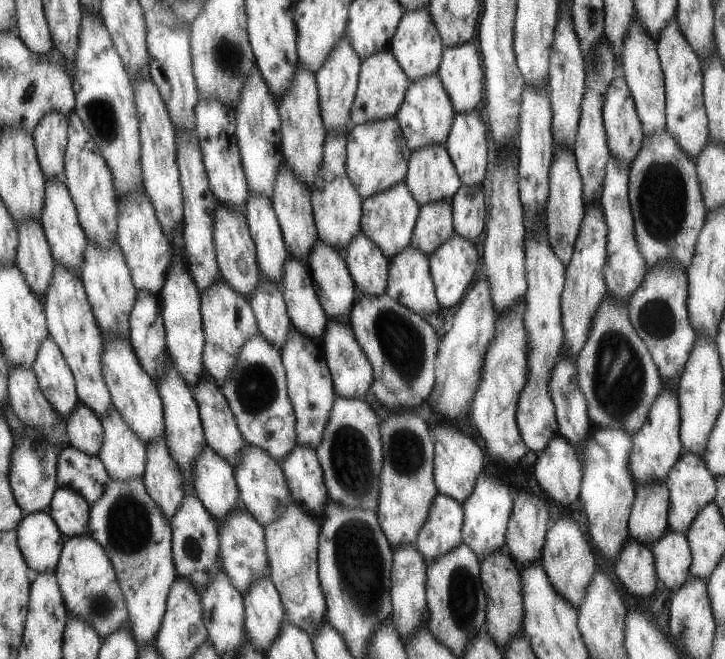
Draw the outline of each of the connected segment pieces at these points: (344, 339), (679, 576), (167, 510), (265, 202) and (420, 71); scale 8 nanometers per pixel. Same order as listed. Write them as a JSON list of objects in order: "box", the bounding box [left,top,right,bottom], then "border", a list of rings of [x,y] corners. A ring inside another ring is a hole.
[{"box":[321,319,373,399],"border":[[[327,319],[325,324],[325,334],[321,338],[322,349],[324,350],[324,359],[332,378],[333,392],[341,398],[360,398],[363,399],[365,392],[369,390],[373,380],[373,370],[369,360],[365,358],[365,354],[361,350],[350,324],[345,322],[337,322],[337,320]]]},{"box":[651,530,691,594],"border":[[[666,530],[651,550],[658,580],[673,594],[688,578],[691,553],[683,532]]]},{"box":[143,438,185,522],"border":[[[155,438],[147,446],[145,455],[145,472],[143,472],[143,486],[155,502],[159,514],[171,522],[175,510],[185,495],[183,492],[183,476],[173,458],[169,456],[165,439]]]},{"box":[244,193,288,286],"border":[[[249,193],[249,198],[245,200],[244,215],[255,245],[259,272],[280,286],[281,268],[288,257],[288,250],[277,217],[271,208],[270,198]]]},{"box":[389,8,444,81],"border":[[[426,8],[404,11],[389,47],[393,58],[397,60],[397,64],[401,66],[401,70],[410,81],[427,76],[427,74],[435,74],[444,49],[441,37]]]}]

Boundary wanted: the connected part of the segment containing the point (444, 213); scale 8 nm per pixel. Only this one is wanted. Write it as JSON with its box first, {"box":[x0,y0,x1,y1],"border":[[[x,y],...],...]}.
{"box":[409,201,453,255],"border":[[[451,201],[428,202],[418,210],[409,246],[430,255],[451,236],[451,233],[453,233]]]}

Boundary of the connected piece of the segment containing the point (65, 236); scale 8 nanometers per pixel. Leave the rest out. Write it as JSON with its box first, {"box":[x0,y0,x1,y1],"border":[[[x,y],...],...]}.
{"box":[40,178,86,274],"border":[[[55,178],[44,179],[43,200],[45,202],[43,202],[43,210],[41,210],[40,223],[46,236],[51,258],[57,264],[61,264],[61,266],[73,270],[75,274],[79,274],[86,238],[82,234],[77,212],[75,212],[75,206],[73,206],[66,184],[61,180],[55,180]]]}

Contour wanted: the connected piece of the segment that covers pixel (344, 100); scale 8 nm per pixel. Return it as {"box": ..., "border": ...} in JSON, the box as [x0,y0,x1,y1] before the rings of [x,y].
{"box":[315,35,360,134],"border":[[[345,35],[341,36],[315,74],[319,114],[327,134],[347,134],[353,127],[349,119],[349,111],[355,100],[360,58],[353,52],[353,48],[349,44]]]}

